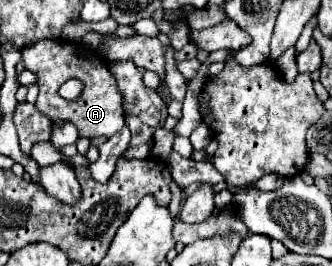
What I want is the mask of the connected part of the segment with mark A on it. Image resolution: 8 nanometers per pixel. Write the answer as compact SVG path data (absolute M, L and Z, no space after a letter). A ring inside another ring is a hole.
M40 40L32 46L26 46L22 50L22 60L28 70L32 70L38 76L38 100L36 108L46 114L52 122L72 122L80 136L96 138L96 136L114 136L124 126L122 106L120 106L120 92L116 90L116 80L112 74L108 74L106 62L96 54L96 50L68 42L68 40ZM78 78L84 84L82 96L74 102L64 100L58 94L58 88L64 84L64 80Z

